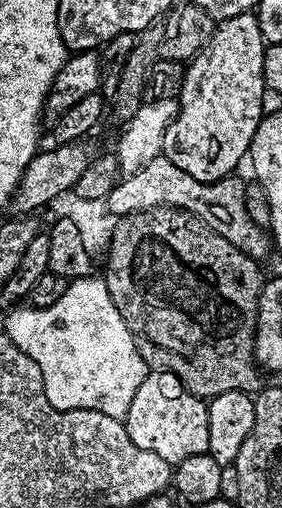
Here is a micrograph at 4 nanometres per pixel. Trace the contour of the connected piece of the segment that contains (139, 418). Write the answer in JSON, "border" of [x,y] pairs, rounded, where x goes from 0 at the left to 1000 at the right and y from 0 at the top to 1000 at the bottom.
{"border":[[[578,730],[514,732],[504,762],[461,793],[461,809],[433,823],[461,864],[514,888],[546,888],[589,911],[613,919],[674,896],[738,890],[745,872],[745,817],[738,789],[691,781],[613,734]]]}

